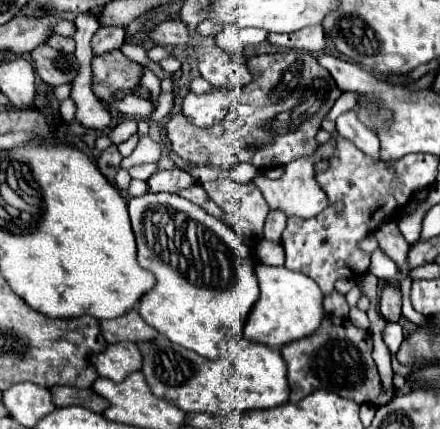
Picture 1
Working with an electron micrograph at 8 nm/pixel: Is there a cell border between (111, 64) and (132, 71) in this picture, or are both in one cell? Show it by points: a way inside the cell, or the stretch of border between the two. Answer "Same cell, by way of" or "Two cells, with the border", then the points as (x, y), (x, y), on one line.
Same cell, by way of (121, 65)

